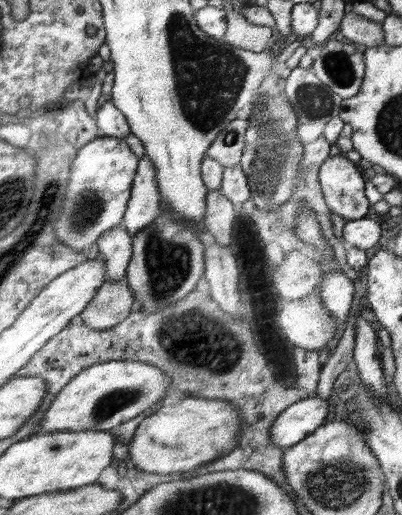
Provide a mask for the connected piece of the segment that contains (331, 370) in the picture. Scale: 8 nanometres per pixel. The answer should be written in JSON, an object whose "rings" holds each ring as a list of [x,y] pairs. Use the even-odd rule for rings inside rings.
{"rings":[[[353,322],[345,325],[342,337],[325,362],[325,367],[321,372],[320,383],[315,391],[317,397],[327,400],[329,395],[333,393],[333,383],[335,383],[337,376],[353,364],[355,326]]]}

